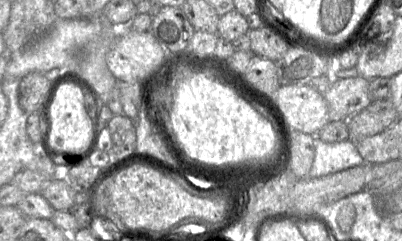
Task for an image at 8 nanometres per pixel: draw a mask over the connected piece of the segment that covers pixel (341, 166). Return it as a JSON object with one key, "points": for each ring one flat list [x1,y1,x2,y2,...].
{"points":[[315,136,315,155,309,177,322,177,364,163,354,141,348,139,341,142,326,143]]}

